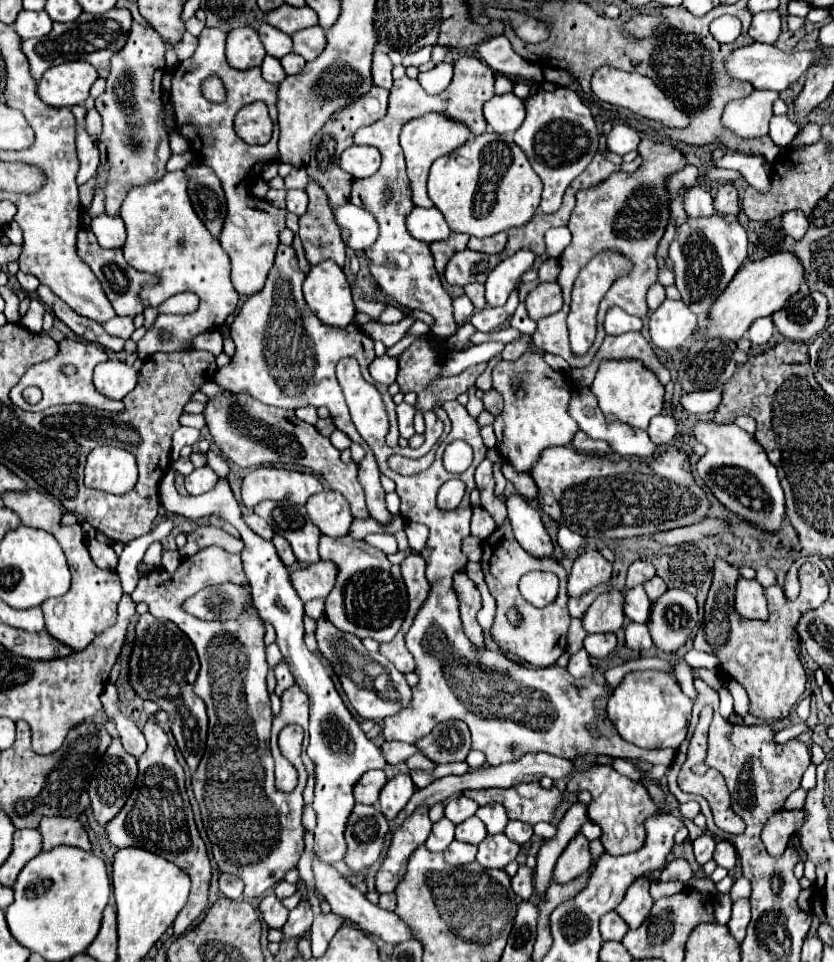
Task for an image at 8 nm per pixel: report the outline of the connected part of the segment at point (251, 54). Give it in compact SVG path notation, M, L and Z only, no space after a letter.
M238 27L228 33L226 59L234 69L258 67L264 59L264 45L252 27Z

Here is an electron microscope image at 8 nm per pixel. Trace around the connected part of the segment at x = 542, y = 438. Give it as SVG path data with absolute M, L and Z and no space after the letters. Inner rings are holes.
M526 351L516 361L500 361L492 369L492 387L496 391L500 391L504 397L504 411L494 421L494 433L498 439L498 449L500 449L502 457L508 459L516 467L516 471L528 471L532 467L532 463L538 461L538 455L542 453L542 449L552 447L552 445L568 445L572 441L574 433L578 431L574 419L570 419L570 415L568 415L570 385L568 385L568 381L564 381L564 377L560 373L554 373L554 369L544 361L542 353ZM514 381L520 381L528 389L528 401L518 401L514 397L514 391L512 391Z

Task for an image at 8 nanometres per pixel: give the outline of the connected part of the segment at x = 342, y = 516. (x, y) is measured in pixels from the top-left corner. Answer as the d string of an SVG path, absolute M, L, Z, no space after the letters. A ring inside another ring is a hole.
M332 489L312 495L306 501L306 511L312 523L330 537L344 537L352 523L350 505L346 503L342 493Z

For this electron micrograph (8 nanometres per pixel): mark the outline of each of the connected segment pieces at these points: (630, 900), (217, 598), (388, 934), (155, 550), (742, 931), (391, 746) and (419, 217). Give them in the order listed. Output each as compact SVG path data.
M636 879L628 887L622 903L616 907L616 913L628 923L630 929L640 927L640 923L644 923L646 917L650 915L654 899L650 897L648 889L650 889L650 881L648 879Z
M222 583L198 591L194 597L183 603L182 608L201 620L213 621L219 620L219 617L236 619L250 603L252 603L250 587Z
M314 857L314 863L312 863L312 869L314 869L314 879L316 879L316 895L326 899L332 907L332 913L348 919L350 923L354 923L358 929L362 929L364 933L368 935L374 935L386 943L392 943L392 945L398 945L398 943L404 943L404 941L410 941L410 939L416 939L412 927L402 921L394 911L386 911L374 903L370 903L366 899L366 895L362 895L356 887L352 887L336 869L332 869L328 863L320 863L316 857Z
M152 543L144 555L144 563L150 571L160 569L160 559L162 559L162 545L160 543Z
M738 899L732 903L732 917L728 921L728 929L736 941L742 941L746 935L746 927L750 921L750 901Z
M384 741L380 745L380 751L384 753L388 765L398 765L398 763L406 761L410 755L414 755L418 749L414 745L406 745L400 741Z
M414 207L406 219L406 227L412 237L416 237L418 241L424 241L424 243L444 241L452 233L444 215L436 207L430 207L430 209Z

